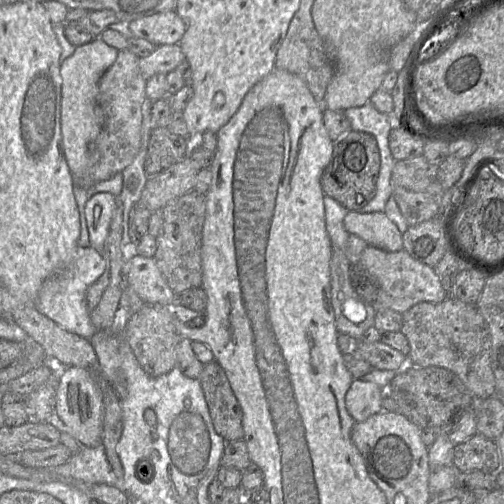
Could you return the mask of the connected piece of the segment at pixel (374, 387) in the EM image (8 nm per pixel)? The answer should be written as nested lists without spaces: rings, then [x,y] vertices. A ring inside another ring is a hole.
[[[353,380],[346,393],[345,405],[355,423],[363,422],[382,411],[383,392],[376,383]]]

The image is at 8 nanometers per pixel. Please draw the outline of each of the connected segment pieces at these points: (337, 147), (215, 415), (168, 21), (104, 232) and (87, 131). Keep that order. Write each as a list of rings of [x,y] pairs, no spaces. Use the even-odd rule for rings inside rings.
[[[350,131],[339,141],[334,141],[333,153],[321,177],[321,187],[325,195],[338,201],[348,211],[360,211],[375,196],[381,166],[380,152],[376,138],[366,132]]]
[[[217,361],[204,365],[200,382],[215,431],[226,442],[243,439],[243,411]]]
[[[175,10],[160,12],[129,22],[133,37],[144,38],[156,46],[179,44],[186,25]]]
[[[98,192],[90,196],[85,204],[85,218],[90,246],[101,251],[109,233],[115,210],[116,197],[109,192]]]
[[[95,37],[94,40],[92,40],[91,42],[82,46],[77,46],[73,54],[68,58],[66,58],[62,63],[60,63],[60,75],[62,80],[61,81],[61,117],[60,117],[61,137],[62,137],[63,153],[65,156],[65,160],[67,162],[67,165],[69,167],[69,170],[71,172],[71,175],[73,177],[73,184],[75,183],[75,178],[83,178],[87,170],[91,167],[91,152],[89,149],[89,145],[92,142],[95,142],[104,124],[103,111],[97,102],[98,82],[100,80],[100,77],[104,74],[104,72],[115,62],[118,52],[119,50],[107,45],[100,37]]]

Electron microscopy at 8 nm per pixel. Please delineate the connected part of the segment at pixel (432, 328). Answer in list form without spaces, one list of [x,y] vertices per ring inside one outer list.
[[[447,298],[438,303],[418,303],[403,313],[401,332],[410,345],[407,364],[416,367],[442,367],[452,371],[475,399],[486,399],[496,394],[491,366],[491,334],[475,305],[455,298]]]

